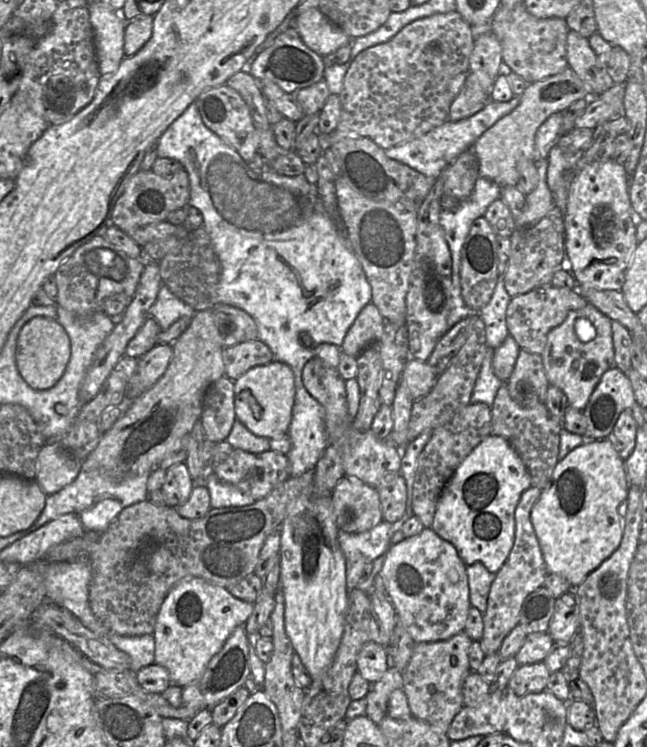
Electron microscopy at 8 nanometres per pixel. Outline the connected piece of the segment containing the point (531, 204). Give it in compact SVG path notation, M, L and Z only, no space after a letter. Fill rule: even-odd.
M541 159L536 163L538 183L536 188L526 195L523 213L515 221L516 228L536 223L556 206L553 193L547 184L548 159Z

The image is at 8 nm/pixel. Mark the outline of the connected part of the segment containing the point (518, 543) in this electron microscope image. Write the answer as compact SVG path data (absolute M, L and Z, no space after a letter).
M531 486L523 492L515 510L515 539L510 554L496 573L492 582L488 603L483 614L483 636L481 647L486 655L498 653L505 637L520 622L520 612L526 597L542 587L549 571L543 559L532 521L531 511L541 495L542 489Z

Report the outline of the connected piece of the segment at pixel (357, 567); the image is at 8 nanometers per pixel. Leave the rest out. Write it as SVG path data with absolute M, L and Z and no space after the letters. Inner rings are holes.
M403 519L390 523L382 520L372 529L362 533L339 530L338 542L346 562L346 587L348 592L357 588L362 570L367 563L386 554L394 533L401 530Z

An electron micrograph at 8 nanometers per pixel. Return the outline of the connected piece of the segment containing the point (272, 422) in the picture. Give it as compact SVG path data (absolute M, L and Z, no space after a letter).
M278 360L255 366L234 381L236 419L241 421L253 434L268 439L288 432L294 397L294 373L290 366Z

